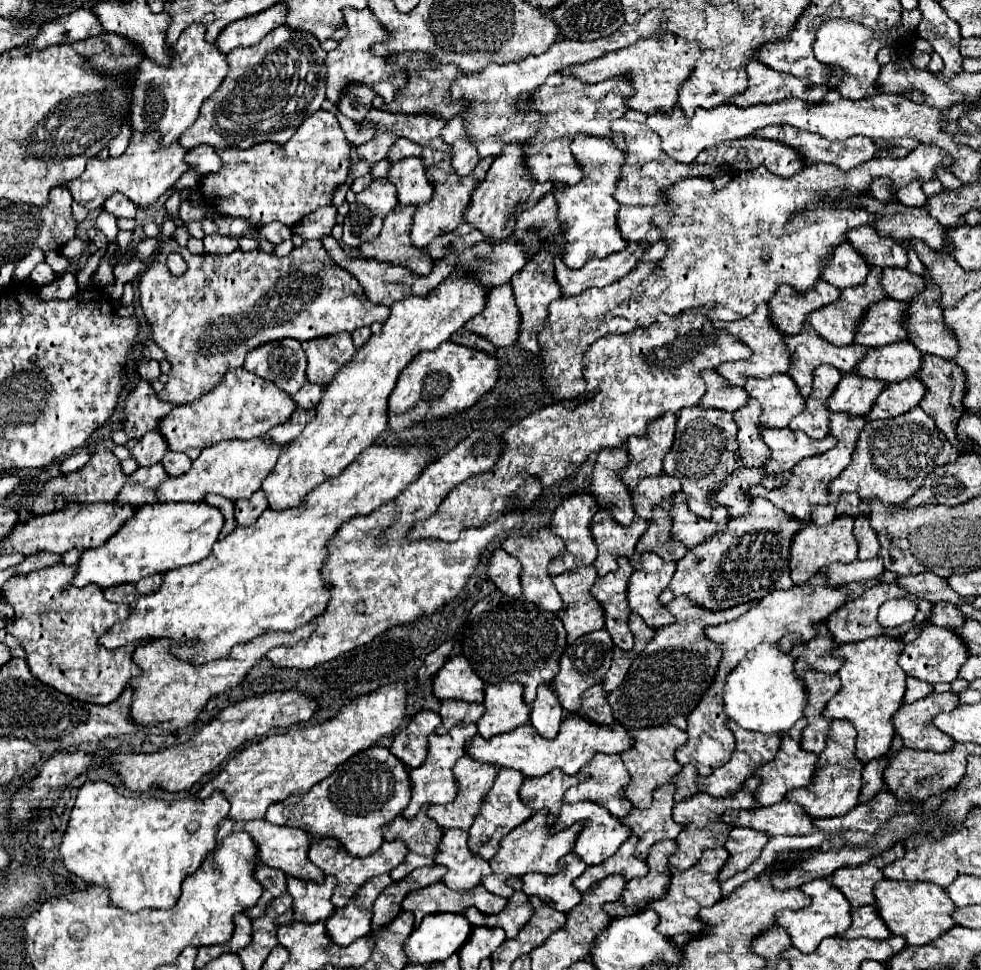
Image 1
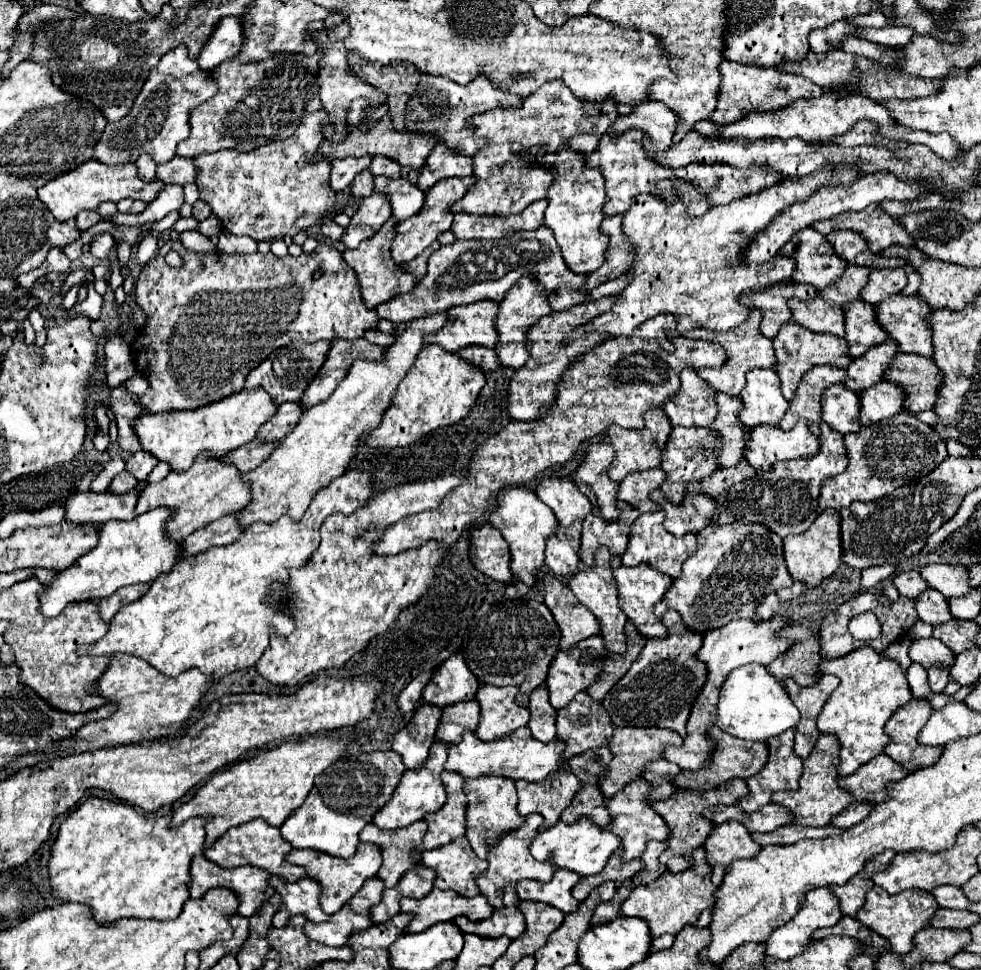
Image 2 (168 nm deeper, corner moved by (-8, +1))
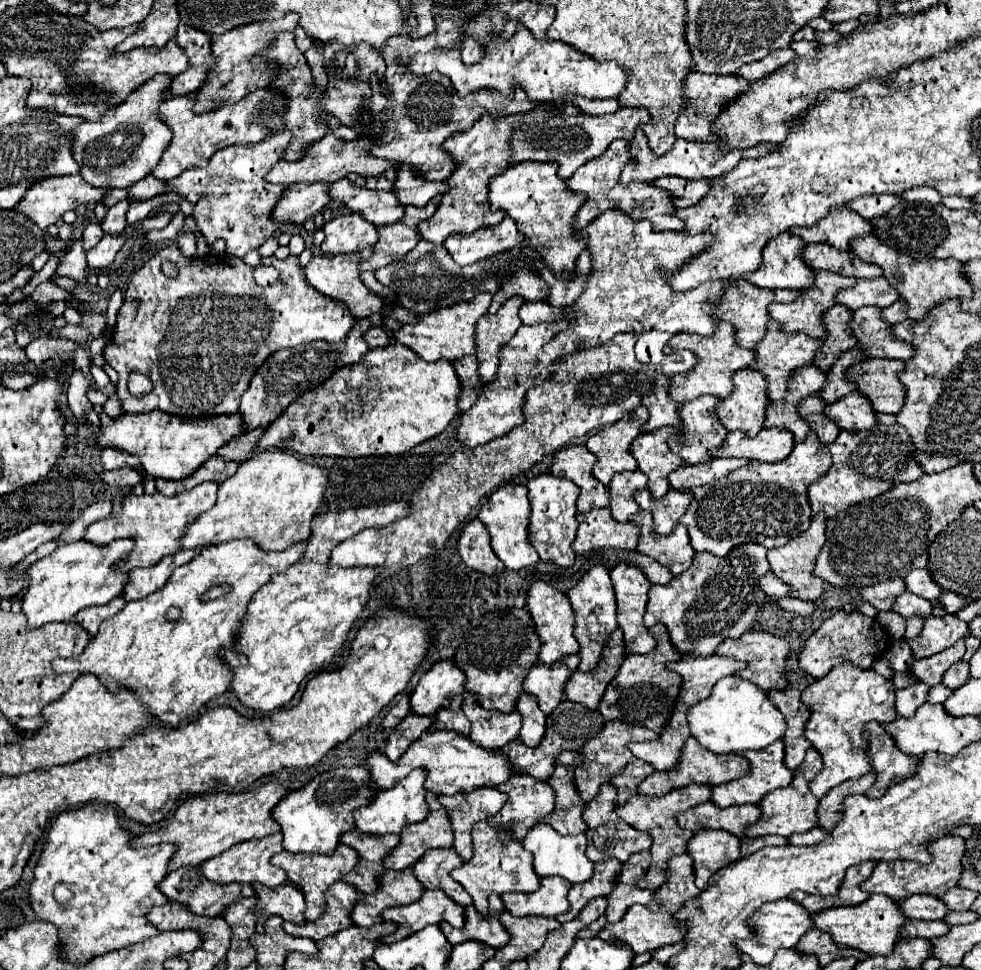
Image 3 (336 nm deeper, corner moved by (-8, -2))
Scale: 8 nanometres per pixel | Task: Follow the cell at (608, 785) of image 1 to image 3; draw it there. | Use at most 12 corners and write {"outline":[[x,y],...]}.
{"outline":[[563,751],[547,783],[555,811],[543,819],[561,835],[585,833],[585,801],[575,787],[577,751]]}

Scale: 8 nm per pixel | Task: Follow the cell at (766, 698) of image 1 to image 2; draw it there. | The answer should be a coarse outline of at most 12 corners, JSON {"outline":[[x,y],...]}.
{"outline":[[765,666],[733,670],[715,726],[751,742],[793,728],[799,712]]}

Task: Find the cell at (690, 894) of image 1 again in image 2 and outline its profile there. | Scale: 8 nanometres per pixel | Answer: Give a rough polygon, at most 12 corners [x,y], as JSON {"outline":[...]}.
{"outline":[[703,848],[691,866],[635,886],[621,914],[677,936],[713,906]]}

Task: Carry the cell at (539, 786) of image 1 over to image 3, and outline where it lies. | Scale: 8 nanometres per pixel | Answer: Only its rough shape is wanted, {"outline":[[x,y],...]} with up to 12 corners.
{"outline":[[515,773],[497,789],[509,799],[489,819],[509,821],[515,839],[553,813],[553,787]]}

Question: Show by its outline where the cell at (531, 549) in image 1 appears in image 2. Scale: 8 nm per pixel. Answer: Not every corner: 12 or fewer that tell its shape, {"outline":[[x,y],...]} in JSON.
{"outline":[[529,488],[497,496],[489,524],[527,586],[545,562],[553,512]]}

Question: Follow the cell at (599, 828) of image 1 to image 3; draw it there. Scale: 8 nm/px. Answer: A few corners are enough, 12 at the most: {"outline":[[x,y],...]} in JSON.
{"outline":[[535,825],[523,847],[539,877],[593,877],[585,833]]}

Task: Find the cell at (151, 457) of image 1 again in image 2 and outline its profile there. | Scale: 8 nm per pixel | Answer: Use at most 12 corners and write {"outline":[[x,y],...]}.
{"outline":[[139,450],[125,460],[125,470],[143,482],[157,466],[149,452]]}

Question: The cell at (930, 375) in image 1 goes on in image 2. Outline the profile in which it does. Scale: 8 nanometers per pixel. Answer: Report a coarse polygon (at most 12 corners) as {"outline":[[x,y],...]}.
{"outline":[[895,354],[885,380],[907,410],[933,408],[937,370],[929,358]]}

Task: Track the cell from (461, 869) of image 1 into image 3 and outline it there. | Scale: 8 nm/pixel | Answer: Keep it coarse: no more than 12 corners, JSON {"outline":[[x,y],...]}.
{"outline":[[427,851],[413,871],[425,889],[441,889],[455,903],[473,899],[451,877],[463,859],[457,851]]}

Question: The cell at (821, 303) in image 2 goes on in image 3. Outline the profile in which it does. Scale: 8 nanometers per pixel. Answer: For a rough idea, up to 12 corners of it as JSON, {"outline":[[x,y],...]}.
{"outline":[[817,271],[815,285],[793,303],[771,303],[787,333],[825,339],[823,313],[855,277]]}

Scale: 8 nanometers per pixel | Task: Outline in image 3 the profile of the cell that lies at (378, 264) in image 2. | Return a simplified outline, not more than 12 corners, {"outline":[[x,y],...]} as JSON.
{"outline":[[315,255],[305,279],[355,319],[385,307],[359,277],[363,255]]}

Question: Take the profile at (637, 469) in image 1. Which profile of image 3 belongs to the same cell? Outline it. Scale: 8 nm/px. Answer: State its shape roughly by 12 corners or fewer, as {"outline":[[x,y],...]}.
{"outline":[[641,405],[617,421],[589,437],[599,457],[593,475],[609,485],[615,473],[637,469],[629,445],[647,423]]}

